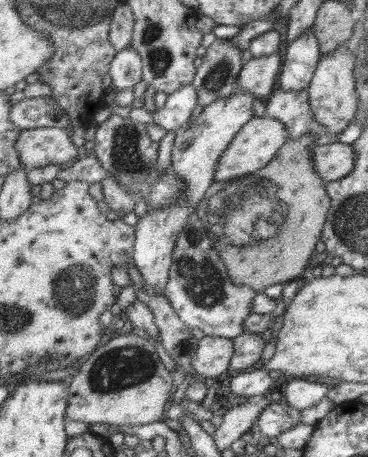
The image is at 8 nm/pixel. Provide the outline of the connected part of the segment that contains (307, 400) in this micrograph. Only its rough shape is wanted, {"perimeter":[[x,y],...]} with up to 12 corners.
{"perimeter":[[289,378],[283,394],[299,411],[327,396],[321,381]]}

